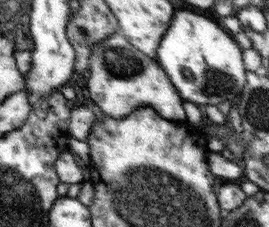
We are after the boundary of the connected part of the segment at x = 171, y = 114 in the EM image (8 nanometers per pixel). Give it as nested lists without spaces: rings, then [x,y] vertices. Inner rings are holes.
[[[115,32],[99,43],[93,43],[88,64],[90,75],[87,77],[86,87],[89,98],[103,114],[115,118],[125,117],[143,106],[152,108],[167,120],[186,121],[181,107],[183,100],[167,74],[163,73],[157,61],[144,56],[131,46],[121,33]]]

